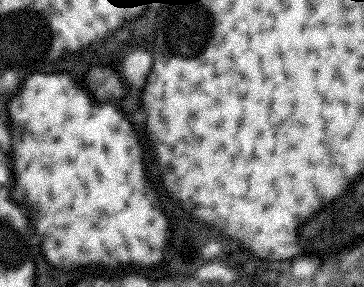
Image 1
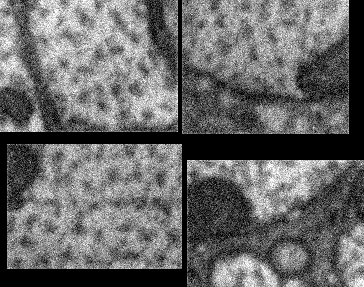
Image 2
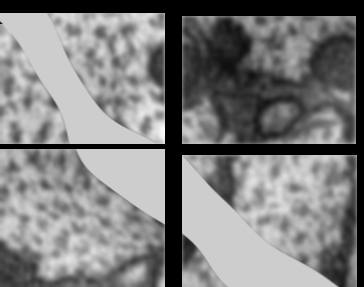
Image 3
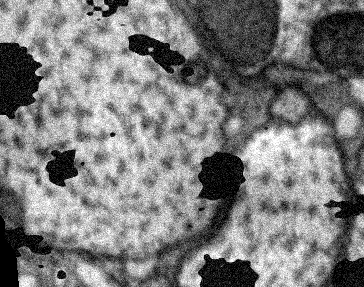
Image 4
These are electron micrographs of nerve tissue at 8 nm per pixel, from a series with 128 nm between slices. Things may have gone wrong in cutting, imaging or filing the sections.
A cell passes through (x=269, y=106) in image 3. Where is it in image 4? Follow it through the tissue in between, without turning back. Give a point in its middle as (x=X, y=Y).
(x=291, y=105)

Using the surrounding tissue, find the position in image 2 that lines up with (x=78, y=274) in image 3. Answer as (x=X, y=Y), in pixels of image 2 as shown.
(x=271, y=91)

